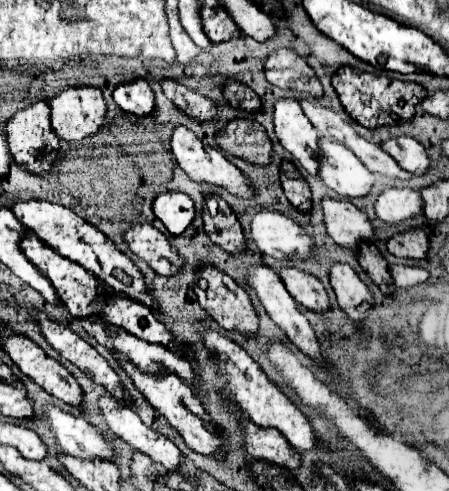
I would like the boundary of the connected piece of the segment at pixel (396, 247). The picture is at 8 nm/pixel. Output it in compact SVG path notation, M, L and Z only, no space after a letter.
M412 230L388 240L390 254L400 258L424 260L428 256L428 248L430 248L430 238L426 236L424 230Z

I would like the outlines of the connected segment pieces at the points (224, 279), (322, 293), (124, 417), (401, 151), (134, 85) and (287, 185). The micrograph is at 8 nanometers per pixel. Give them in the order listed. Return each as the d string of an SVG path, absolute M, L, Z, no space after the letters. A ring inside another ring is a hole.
M206 266L204 270L198 272L198 284L194 286L194 292L200 300L200 306L208 312L208 316L222 326L224 330L234 330L240 332L244 336L256 336L258 332L258 316L256 310L250 302L250 296L246 294L246 290L242 290L230 276L226 276L224 272L220 272L214 266Z
M282 268L280 278L286 284L286 290L290 292L290 296L302 306L306 306L308 310L314 310L320 314L326 314L330 310L328 294L318 278L298 268Z
M112 396L100 398L100 408L112 432L116 432L122 440L126 440L138 452L148 454L154 462L162 464L166 470L170 472L180 470L184 462L184 454L178 450L178 446L160 432L148 428L134 410L120 404Z
M402 136L396 140L386 140L382 142L382 148L400 164L400 168L404 168L410 174L422 176L430 168L426 150L414 138Z
M134 80L114 90L114 102L132 116L152 116L156 112L154 92L146 80Z
M300 174L294 178L282 178L282 188L294 208L298 208L306 214L312 210L312 192Z

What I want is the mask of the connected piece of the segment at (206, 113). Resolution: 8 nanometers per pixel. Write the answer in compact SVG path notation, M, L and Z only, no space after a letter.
M162 80L160 84L162 84L162 90L168 96L168 100L178 110L188 114L190 118L196 118L200 122L216 118L216 106L208 98L196 94L194 90L186 88L186 86L182 86L180 82L174 82L174 80Z

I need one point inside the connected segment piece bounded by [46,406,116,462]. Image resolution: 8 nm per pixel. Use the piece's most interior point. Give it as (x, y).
(78, 438)

